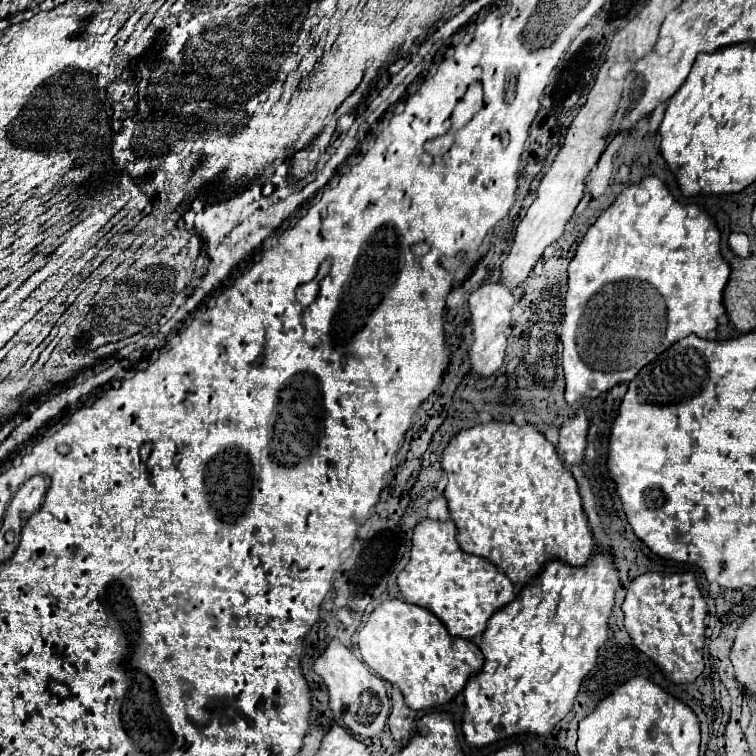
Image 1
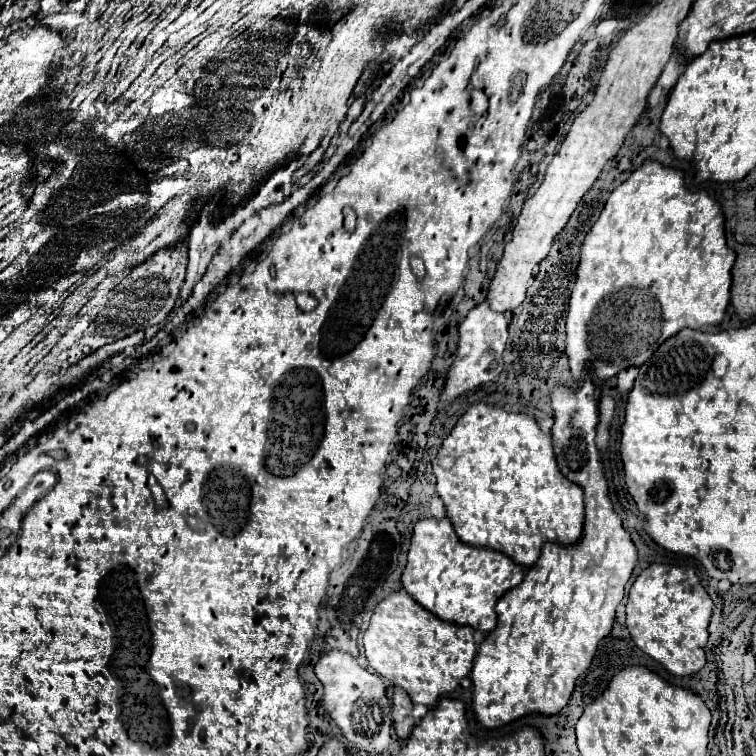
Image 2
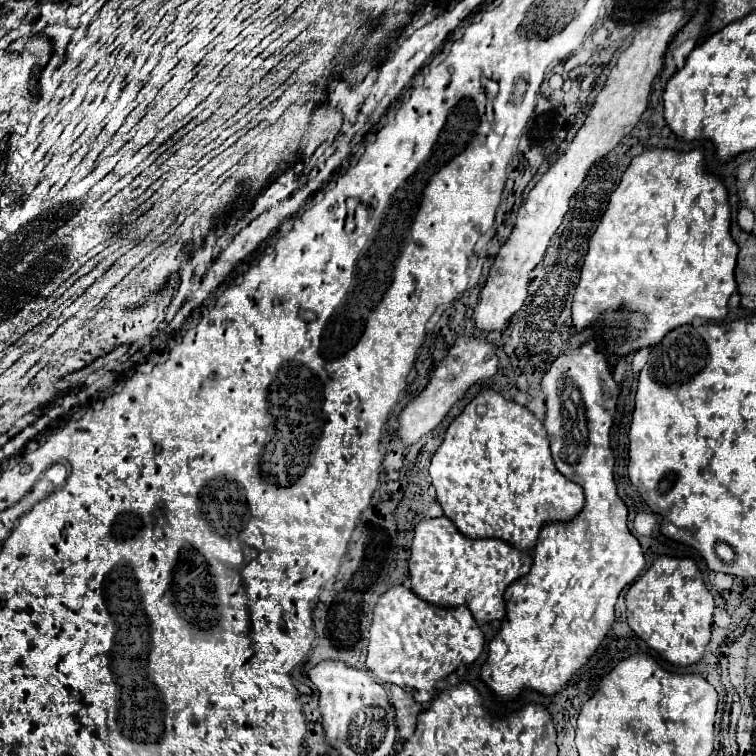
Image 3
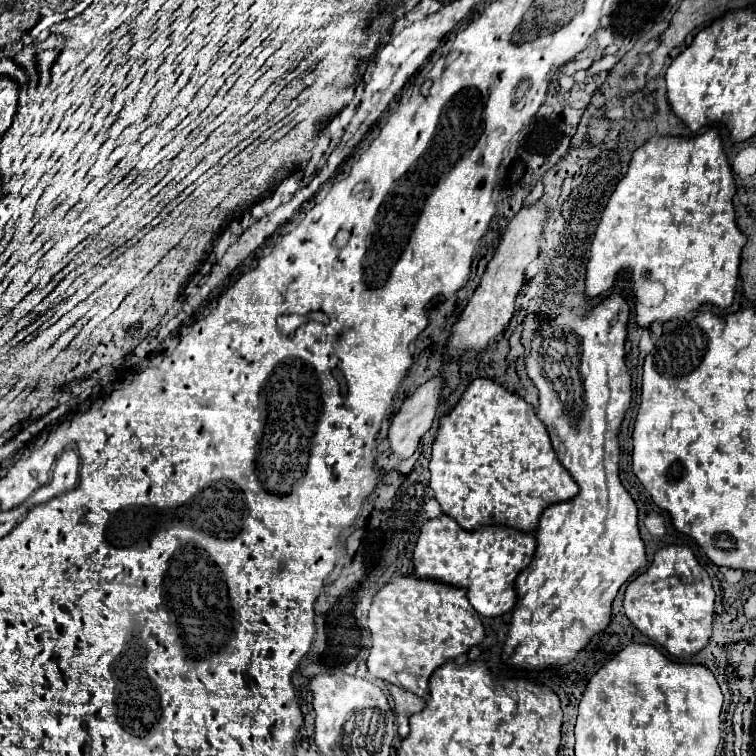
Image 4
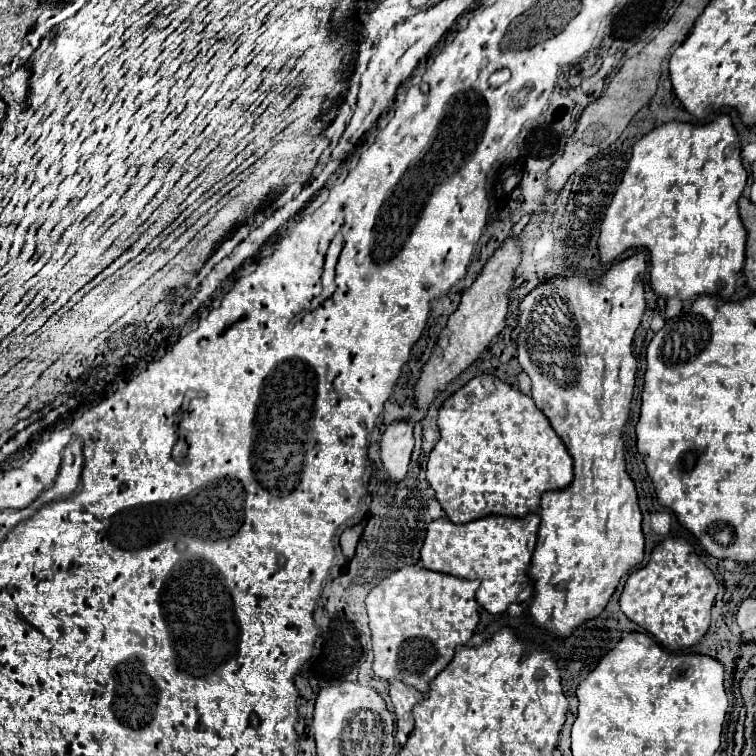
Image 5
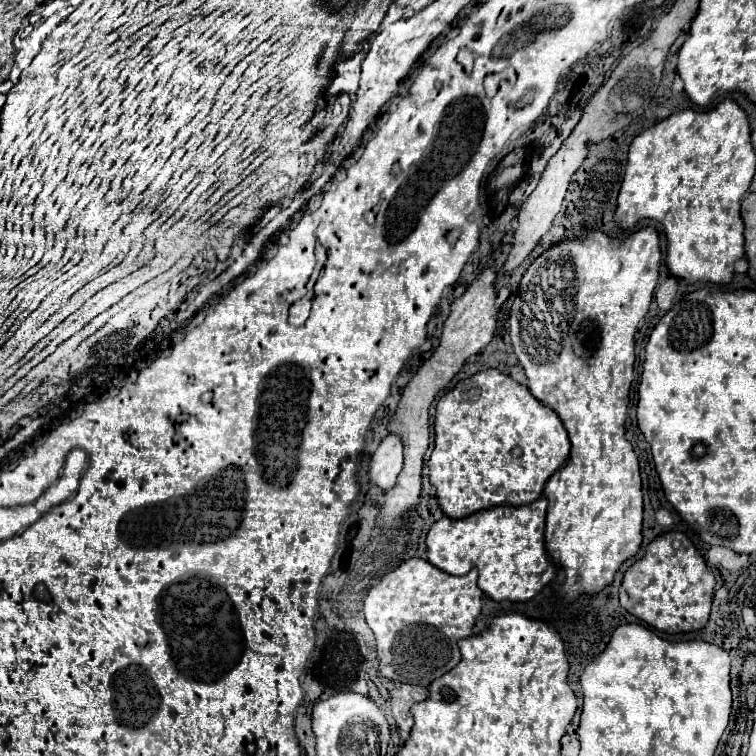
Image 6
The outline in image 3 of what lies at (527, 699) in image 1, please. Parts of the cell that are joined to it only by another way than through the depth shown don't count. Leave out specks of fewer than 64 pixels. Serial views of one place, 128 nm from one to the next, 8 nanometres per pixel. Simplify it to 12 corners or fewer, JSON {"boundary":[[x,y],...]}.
{"boundary":[[594,336],[542,376],[554,464],[480,678],[562,690],[646,566],[612,472],[620,384]]}

